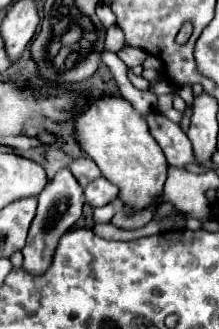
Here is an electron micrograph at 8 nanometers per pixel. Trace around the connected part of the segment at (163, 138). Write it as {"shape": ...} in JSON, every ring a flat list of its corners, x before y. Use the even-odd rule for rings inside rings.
{"shape":[[150,113,146,117,148,127,160,149,164,151,166,159,174,167,184,167,186,163,196,163,192,155,192,145,186,133,180,129,178,123,170,121,162,113]]}

